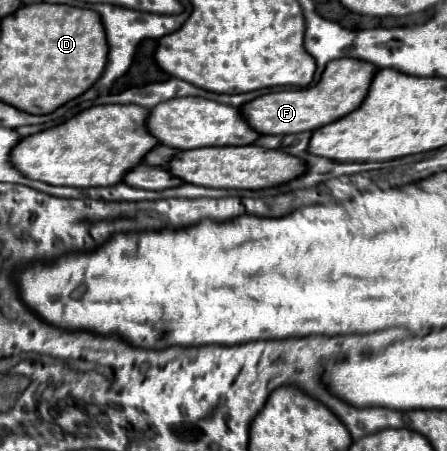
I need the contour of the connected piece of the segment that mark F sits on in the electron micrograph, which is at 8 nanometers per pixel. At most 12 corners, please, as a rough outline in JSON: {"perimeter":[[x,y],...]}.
{"perimeter":[[334,60],[318,84],[246,102],[258,134],[316,130],[358,108],[376,68]]}

